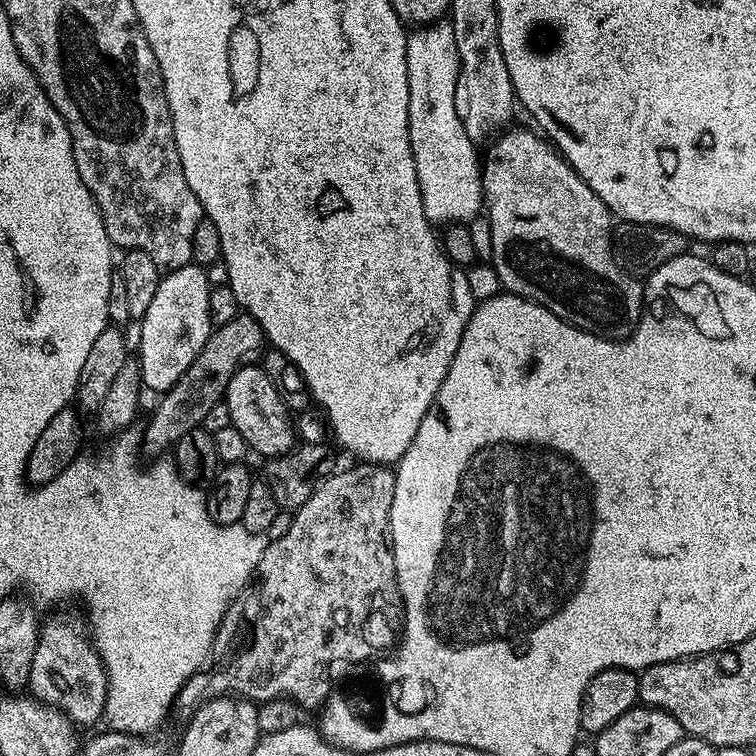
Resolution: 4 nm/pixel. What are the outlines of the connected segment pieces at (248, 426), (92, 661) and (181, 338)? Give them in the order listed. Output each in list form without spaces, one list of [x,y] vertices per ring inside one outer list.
[[[245,366],[237,370],[230,378],[228,390],[222,397],[223,403],[228,405],[229,418],[231,427],[238,430],[238,434],[242,434],[242,438],[246,438],[249,449],[253,453],[256,452],[263,458],[271,458],[281,456],[283,452],[289,452],[297,443],[297,429],[294,427],[293,417],[290,415],[288,408],[282,402],[282,398],[278,394],[278,390],[274,386],[274,382],[270,382],[270,378],[266,378],[263,367]]]
[[[56,616],[53,620],[44,620],[40,626],[38,646],[34,650],[34,658],[30,666],[27,687],[31,695],[41,700],[43,704],[54,706],[60,712],[65,712],[73,724],[100,724],[104,715],[106,698],[108,697],[108,671],[104,668],[102,658],[96,653],[89,629],[83,619],[75,620],[72,616]]]
[[[190,263],[181,268],[173,268],[161,275],[160,285],[154,293],[146,314],[138,322],[140,328],[140,379],[143,387],[155,394],[169,392],[190,370],[190,362],[198,358],[202,346],[211,338],[214,325],[210,318],[211,286],[208,273],[201,265]]]

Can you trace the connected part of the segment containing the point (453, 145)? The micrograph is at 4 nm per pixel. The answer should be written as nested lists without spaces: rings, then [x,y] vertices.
[[[437,22],[427,26],[420,26],[409,35],[408,45],[406,46],[406,70],[408,71],[408,81],[410,82],[410,118],[408,125],[410,126],[410,146],[414,150],[414,166],[418,170],[418,186],[422,190],[422,206],[426,210],[426,218],[432,221],[433,225],[448,224],[447,226],[460,226],[465,222],[471,222],[481,215],[484,203],[484,182],[482,179],[482,166],[478,161],[478,152],[476,156],[477,145],[468,137],[464,128],[458,128],[459,118],[454,118],[452,112],[454,106],[450,106],[450,96],[446,96],[446,92],[450,92],[450,72],[460,72],[460,59],[458,58],[458,46],[454,42],[454,30],[451,23]]]

